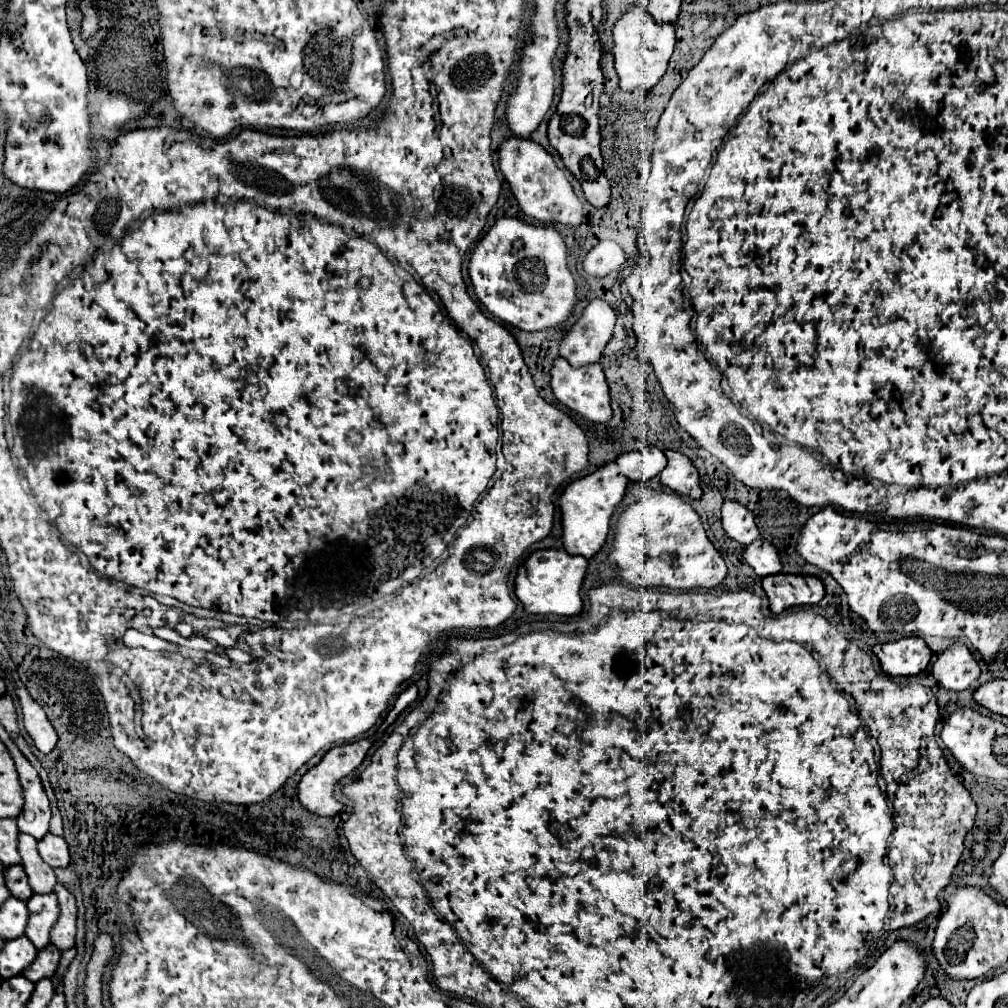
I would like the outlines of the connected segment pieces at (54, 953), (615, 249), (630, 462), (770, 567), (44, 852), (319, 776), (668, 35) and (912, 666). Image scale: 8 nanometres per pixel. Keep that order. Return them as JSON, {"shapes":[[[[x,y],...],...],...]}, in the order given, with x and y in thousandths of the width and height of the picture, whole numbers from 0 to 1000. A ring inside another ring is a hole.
{"shapes":[[[[48,937],[44,942],[38,944],[36,954],[32,954],[32,958],[28,958],[28,962],[24,962],[24,968],[32,974],[52,970],[60,956],[60,948],[62,948],[62,944],[54,937]]],[[[597,238],[579,256],[579,268],[585,274],[599,276],[605,270],[613,268],[619,260],[621,260],[621,252],[619,252],[617,244],[609,238]]],[[[639,444],[639,446],[629,446],[613,452],[611,460],[623,476],[639,478],[659,466],[661,452],[653,444]]],[[[752,534],[744,542],[740,542],[736,552],[748,563],[748,567],[756,573],[764,571],[764,569],[772,569],[776,565],[774,552],[772,552],[772,548],[764,536]]],[[[46,827],[46,831],[38,835],[38,845],[40,845],[42,853],[54,861],[58,861],[58,859],[65,861],[69,857],[69,841],[62,829]]],[[[365,730],[365,732],[353,734],[353,736],[345,736],[345,738],[339,738],[339,740],[331,740],[329,744],[325,744],[321,748],[321,752],[317,754],[317,758],[313,758],[310,764],[306,764],[300,770],[300,774],[296,778],[296,792],[298,792],[298,796],[308,806],[312,806],[313,810],[333,810],[333,808],[337,808],[341,804],[341,798],[337,798],[331,792],[331,780],[359,758],[359,754],[363,752],[363,748],[365,748],[369,738],[371,738],[371,732]]],[[[629,6],[623,14],[617,14],[615,22],[609,26],[609,60],[615,75],[615,87],[619,91],[645,91],[661,73],[669,44],[669,26],[651,26],[643,10]]],[[[909,631],[871,639],[867,641],[867,649],[873,655],[873,661],[881,671],[911,669],[921,661],[925,653],[925,647],[921,645],[919,637]]]]}

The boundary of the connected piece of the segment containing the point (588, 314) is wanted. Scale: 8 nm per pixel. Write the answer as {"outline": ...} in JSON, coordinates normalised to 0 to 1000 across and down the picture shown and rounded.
{"outline":[[[589,296],[556,339],[556,353],[571,365],[593,359],[599,343],[609,331],[609,323],[611,310],[607,304],[595,296]]]}

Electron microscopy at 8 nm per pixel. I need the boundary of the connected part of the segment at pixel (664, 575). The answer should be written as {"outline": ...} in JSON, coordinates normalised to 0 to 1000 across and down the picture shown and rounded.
{"outline":[[[661,488],[633,496],[615,510],[603,556],[615,565],[621,577],[641,583],[708,583],[720,573],[720,560],[702,536],[690,506],[673,490]]]}

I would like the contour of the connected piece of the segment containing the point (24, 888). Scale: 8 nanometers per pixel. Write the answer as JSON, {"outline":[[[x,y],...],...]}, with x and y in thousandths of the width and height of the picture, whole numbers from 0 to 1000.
{"outline":[[[10,859],[10,861],[6,861],[4,869],[6,869],[6,879],[8,879],[8,883],[12,885],[12,889],[28,895],[34,885],[32,885],[32,881],[28,879],[28,871],[26,871],[24,861],[22,861],[22,859]]]}

